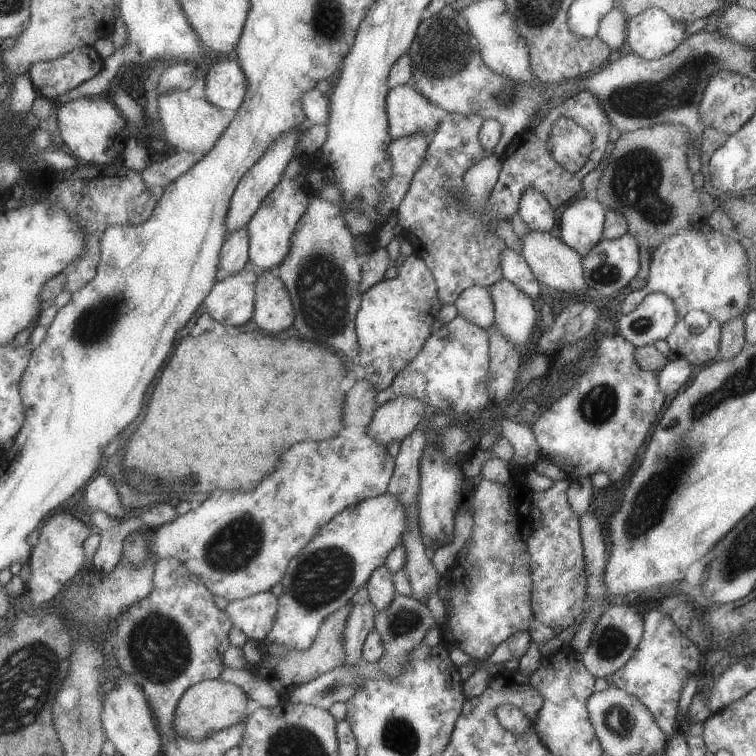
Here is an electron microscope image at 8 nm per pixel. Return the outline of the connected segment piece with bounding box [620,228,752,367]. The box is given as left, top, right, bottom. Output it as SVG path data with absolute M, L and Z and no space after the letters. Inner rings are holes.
M681 229L667 235L652 251L649 264L648 279L643 288L631 291L621 302L622 315L630 313L649 293L665 293L674 304L677 322L671 332L664 338L670 348L671 357L681 357L695 367L722 358L719 352L721 327L739 315L744 315L750 308L750 293L752 286L747 280L748 266L744 248L732 238L717 231L703 232L693 229Z

